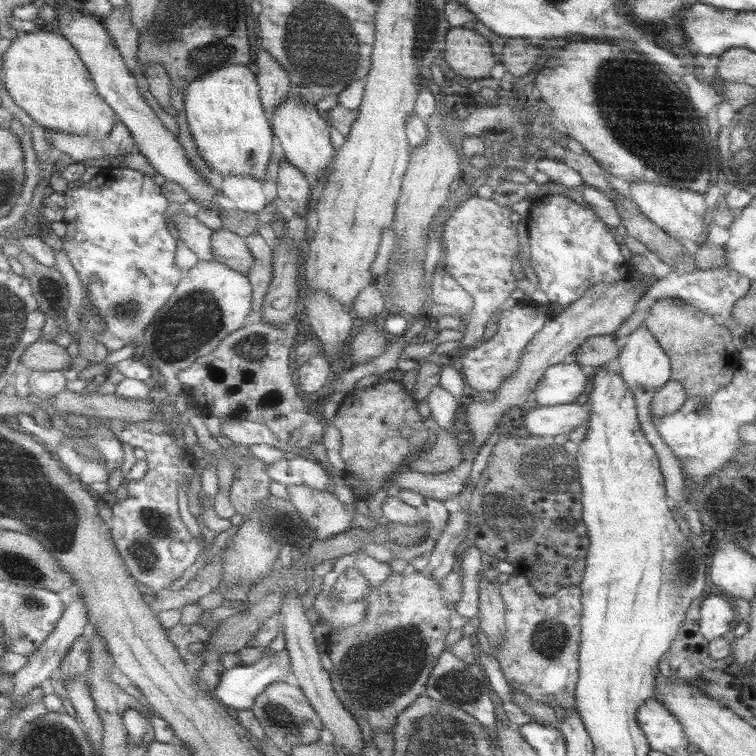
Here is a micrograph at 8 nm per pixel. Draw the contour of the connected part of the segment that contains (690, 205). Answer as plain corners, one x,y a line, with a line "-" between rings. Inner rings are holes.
633,182
629,184
629,200
637,206
637,210
655,226
659,226
663,232
667,232
673,238
687,238
699,246
707,244
705,236
705,216
709,214
705,202
705,196
691,192
691,190
681,190
675,186
657,186
655,182

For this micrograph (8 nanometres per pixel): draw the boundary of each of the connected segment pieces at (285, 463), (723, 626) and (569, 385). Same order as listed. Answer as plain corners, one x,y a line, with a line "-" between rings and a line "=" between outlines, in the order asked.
295,458
295,460
281,460
271,466
267,466
269,478
273,482
283,484
285,488
289,486
299,486
299,484
311,484
311,488
317,490
327,490
329,486
325,484
329,478
319,472
317,462
309,462
307,458
=
707,592
699,610
699,634
711,642
731,632
731,622
735,618
733,602
717,592
=
573,360
549,366
541,376
541,382
533,390
535,404
539,406
573,404
581,394
585,394
585,388
591,382
589,378
591,374

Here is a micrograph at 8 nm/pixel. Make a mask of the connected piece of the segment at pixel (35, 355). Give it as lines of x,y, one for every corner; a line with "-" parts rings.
39,340
33,346
29,346
27,354
23,356
23,368
25,370
37,370
37,372
53,372
53,370
69,370
73,366
73,358
69,356
67,348

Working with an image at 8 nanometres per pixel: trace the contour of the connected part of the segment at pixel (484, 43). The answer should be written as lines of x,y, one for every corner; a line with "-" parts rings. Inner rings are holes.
451,28
447,34
445,60
457,76
489,80
497,62
501,62
501,54
493,54
489,40
475,30

